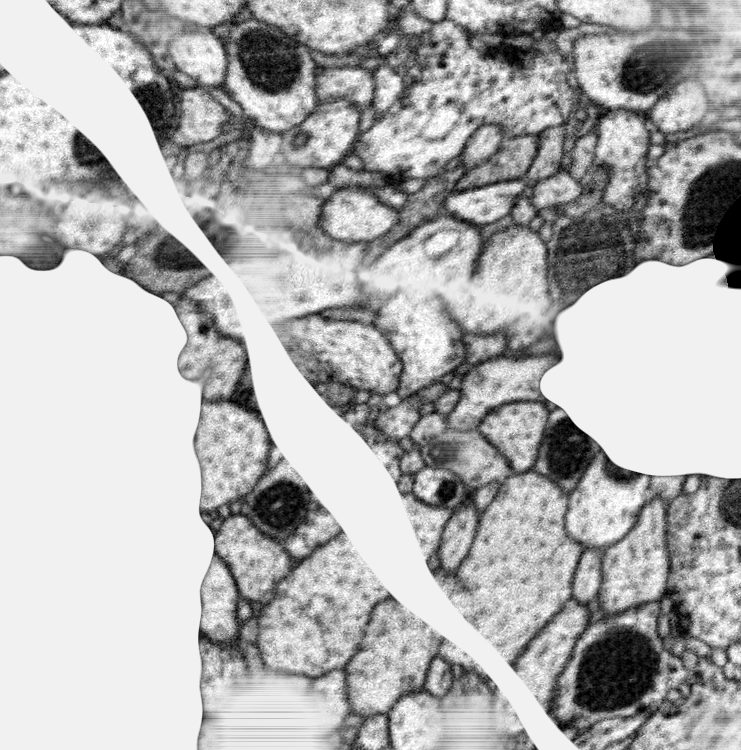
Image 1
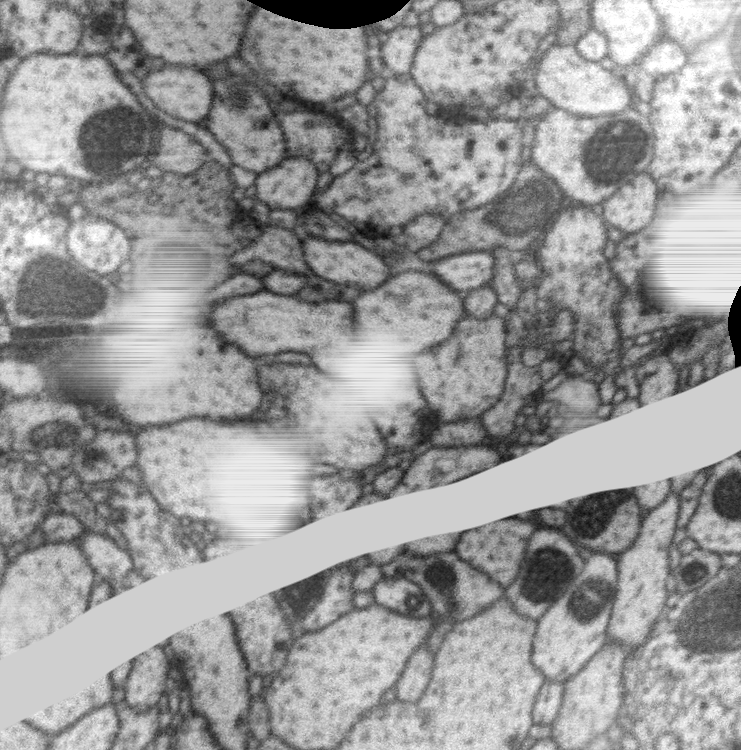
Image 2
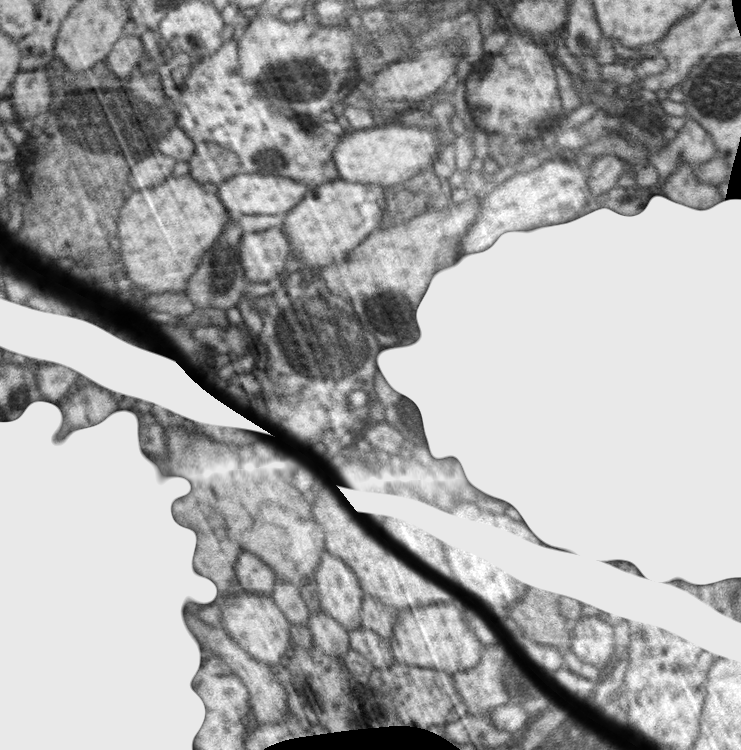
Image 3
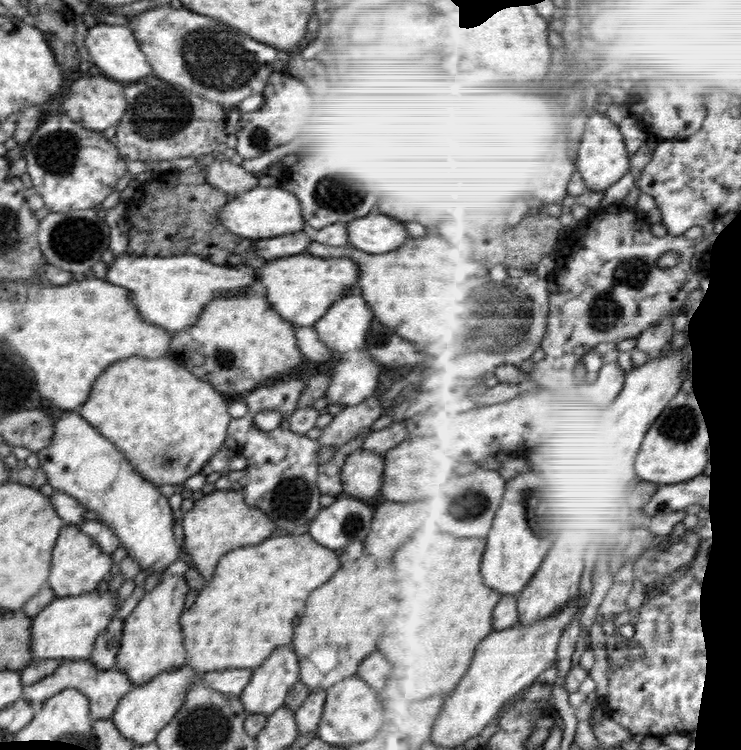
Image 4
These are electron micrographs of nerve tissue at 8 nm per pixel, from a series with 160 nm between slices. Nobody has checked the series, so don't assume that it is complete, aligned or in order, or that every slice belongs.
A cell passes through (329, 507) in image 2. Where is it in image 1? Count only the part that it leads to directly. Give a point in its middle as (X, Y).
(394, 425)

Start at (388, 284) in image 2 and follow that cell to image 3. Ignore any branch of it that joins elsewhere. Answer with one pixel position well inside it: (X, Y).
(335, 217)

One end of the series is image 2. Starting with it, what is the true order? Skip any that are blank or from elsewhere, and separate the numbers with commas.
2, 1, 4, 3

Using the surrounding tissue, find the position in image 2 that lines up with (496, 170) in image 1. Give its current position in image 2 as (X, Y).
(451, 242)

